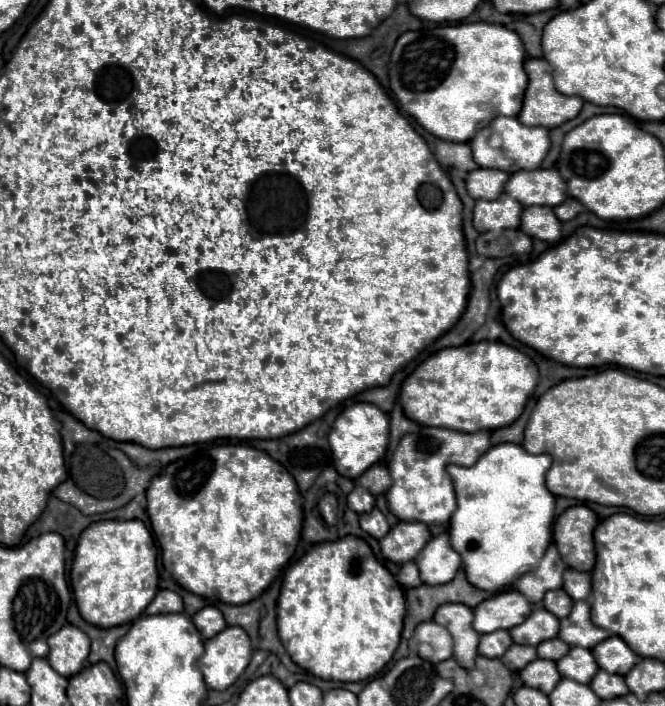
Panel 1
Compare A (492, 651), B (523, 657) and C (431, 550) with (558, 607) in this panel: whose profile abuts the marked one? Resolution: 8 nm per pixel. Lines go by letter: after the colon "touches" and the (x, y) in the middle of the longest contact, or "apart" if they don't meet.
A: apart
B: apart
C: apart

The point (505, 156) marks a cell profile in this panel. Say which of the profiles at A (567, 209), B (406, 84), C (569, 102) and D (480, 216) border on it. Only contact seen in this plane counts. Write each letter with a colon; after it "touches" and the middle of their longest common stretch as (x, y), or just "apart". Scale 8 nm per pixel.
A: apart
B: touches (487, 124)
C: touches (532, 125)
D: apart

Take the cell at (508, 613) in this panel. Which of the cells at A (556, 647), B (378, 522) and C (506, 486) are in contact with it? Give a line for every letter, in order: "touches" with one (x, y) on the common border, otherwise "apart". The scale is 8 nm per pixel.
A: apart
B: apart
C: touches (503, 589)

